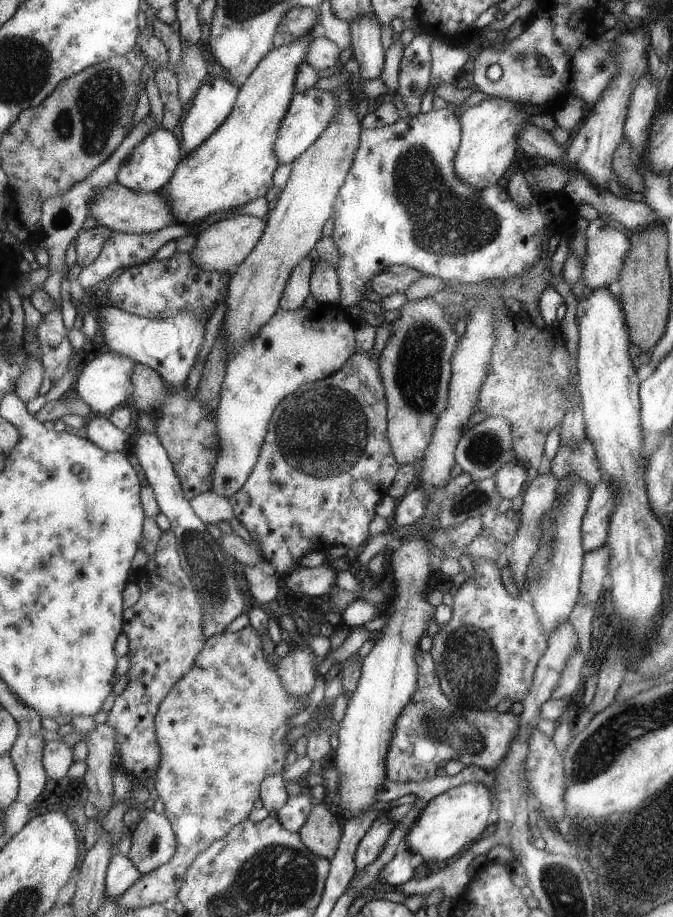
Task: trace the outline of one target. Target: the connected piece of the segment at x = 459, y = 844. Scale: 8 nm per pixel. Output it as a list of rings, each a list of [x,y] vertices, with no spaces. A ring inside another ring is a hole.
[[[467,782],[439,794],[425,805],[421,816],[413,824],[407,836],[409,850],[413,854],[421,854],[424,862],[445,861],[455,856],[485,828],[487,814],[495,810],[494,796],[495,793],[481,782]]]

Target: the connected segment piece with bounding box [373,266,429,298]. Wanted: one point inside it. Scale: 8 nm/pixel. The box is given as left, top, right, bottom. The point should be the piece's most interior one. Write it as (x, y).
(398, 279)

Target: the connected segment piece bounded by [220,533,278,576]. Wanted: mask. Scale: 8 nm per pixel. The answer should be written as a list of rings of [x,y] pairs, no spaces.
[[[233,534],[221,536],[221,546],[229,557],[233,557],[239,563],[248,566],[260,567],[266,574],[278,575],[271,561],[265,560],[265,554],[257,548],[256,544],[247,544],[243,538]]]

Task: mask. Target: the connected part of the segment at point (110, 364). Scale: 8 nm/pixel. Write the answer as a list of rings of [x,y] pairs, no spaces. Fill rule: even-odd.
[[[109,351],[87,363],[76,381],[79,398],[93,410],[94,413],[112,413],[121,405],[128,403],[133,393],[133,372],[137,362],[131,356],[123,356],[119,352]]]

